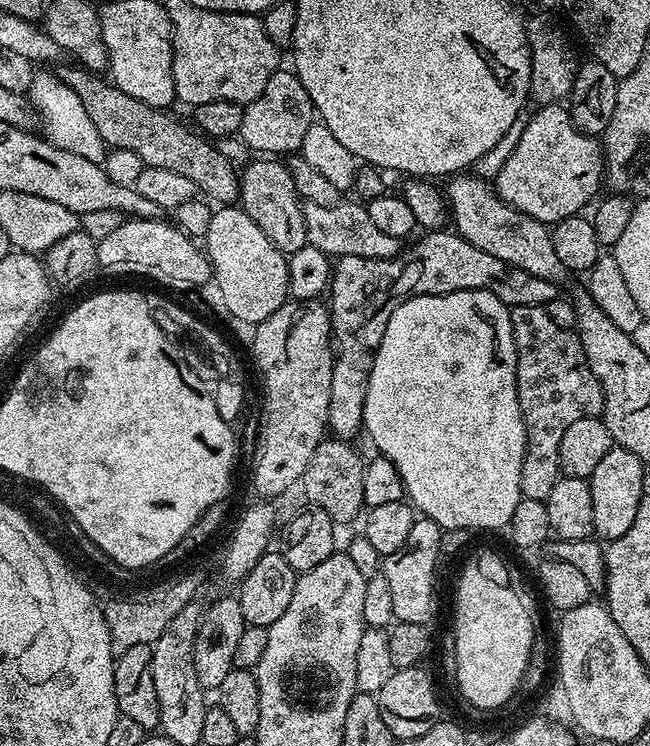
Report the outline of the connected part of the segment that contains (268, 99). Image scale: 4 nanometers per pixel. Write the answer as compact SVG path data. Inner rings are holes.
M276 71L270 82L266 82L262 94L244 105L242 126L238 133L238 139L245 148L268 158L284 158L289 154L299 153L302 138L306 138L306 130L310 130L314 123L312 99L310 94L306 94L306 86L302 86L295 71L284 71Z

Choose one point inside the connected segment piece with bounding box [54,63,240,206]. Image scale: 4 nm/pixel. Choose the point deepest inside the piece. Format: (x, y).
(158, 140)

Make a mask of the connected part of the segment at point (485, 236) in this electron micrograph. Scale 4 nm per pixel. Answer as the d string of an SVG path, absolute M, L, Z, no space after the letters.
M475 174L453 175L447 184L446 208L451 222L456 223L455 231L465 240L478 246L478 250L486 250L486 254L494 254L494 258L502 258L502 262L506 262L510 268L534 274L534 278L546 278L557 286L563 285L564 279L569 279L568 268L562 266L554 251L549 225L514 210L514 206L504 201L489 181Z

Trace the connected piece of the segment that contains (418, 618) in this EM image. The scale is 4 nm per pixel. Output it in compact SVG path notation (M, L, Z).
M417 518L406 542L394 554L383 557L382 575L390 586L394 614L399 622L431 625L436 616L436 563L442 560L439 550L441 528L427 518Z

